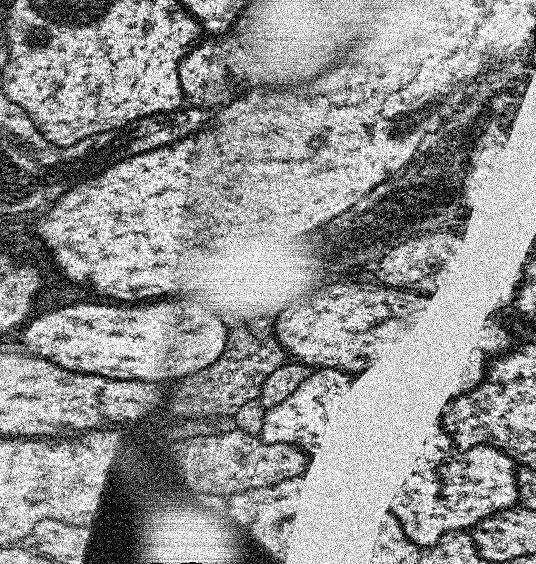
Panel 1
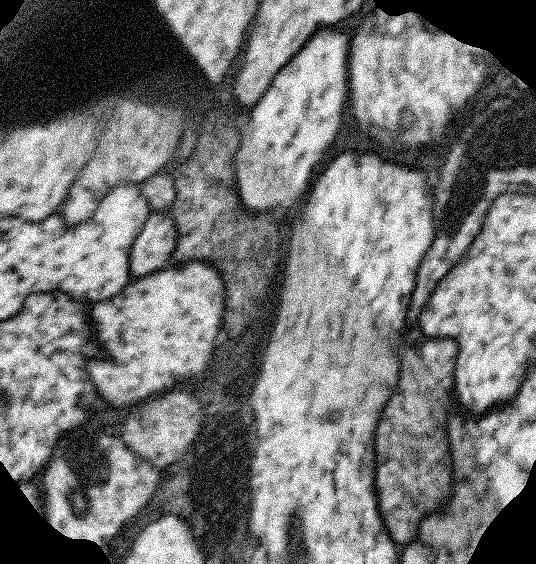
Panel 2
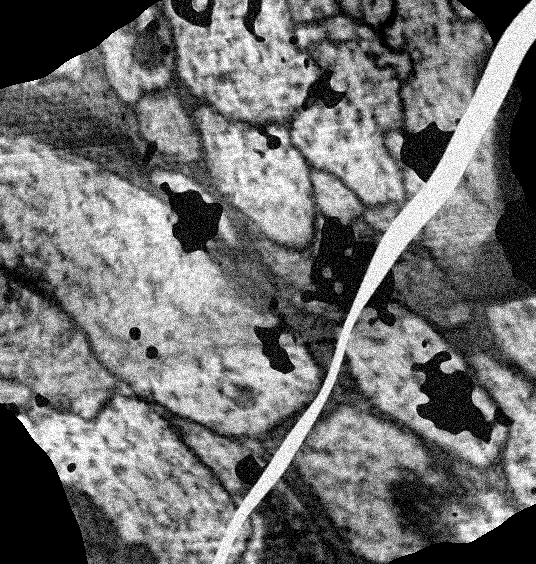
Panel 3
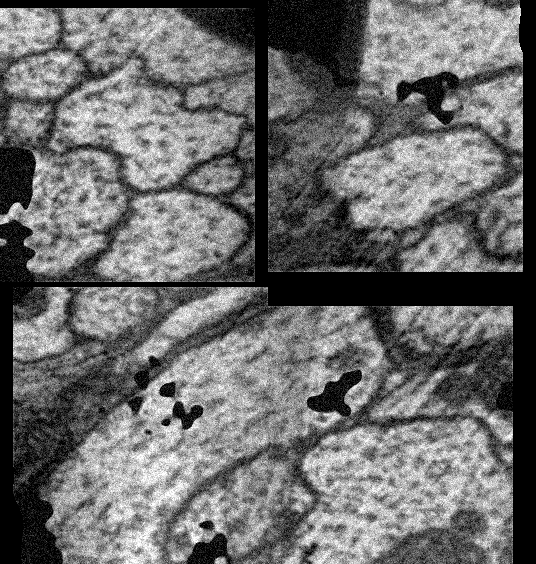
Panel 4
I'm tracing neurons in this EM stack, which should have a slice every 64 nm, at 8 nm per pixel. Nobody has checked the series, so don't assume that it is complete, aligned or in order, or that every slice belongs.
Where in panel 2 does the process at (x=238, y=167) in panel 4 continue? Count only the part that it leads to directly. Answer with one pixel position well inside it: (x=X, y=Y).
(x=153, y=246)

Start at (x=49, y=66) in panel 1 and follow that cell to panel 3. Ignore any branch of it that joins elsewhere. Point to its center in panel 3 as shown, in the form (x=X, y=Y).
(x=130, y=507)

